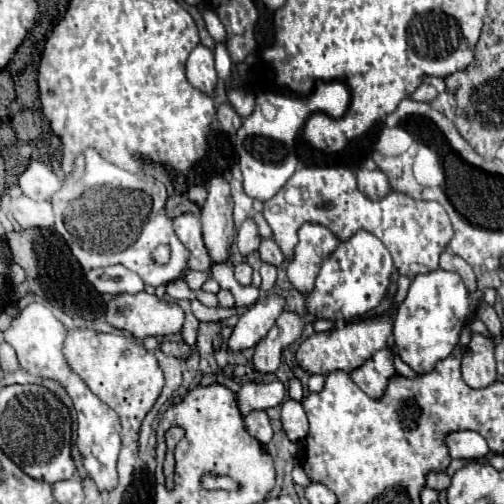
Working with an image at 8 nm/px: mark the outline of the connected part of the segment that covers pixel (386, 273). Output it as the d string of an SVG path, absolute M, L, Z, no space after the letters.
M359 230L351 240L341 242L337 250L323 262L315 280L315 290L305 296L307 312L317 318L335 322L347 322L375 308L387 294L393 272L393 260L389 250L373 234Z

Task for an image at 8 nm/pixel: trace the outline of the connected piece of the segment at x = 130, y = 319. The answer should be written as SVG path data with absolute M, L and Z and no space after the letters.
M147 292L139 294L119 294L107 304L105 320L115 328L129 330L135 338L147 338L147 336L167 336L167 334L179 334L185 322L185 312L177 302L165 302L157 296L151 296Z

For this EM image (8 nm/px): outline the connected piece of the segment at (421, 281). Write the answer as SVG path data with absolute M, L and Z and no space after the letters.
M435 270L417 274L411 280L407 300L403 300L393 318L393 342L399 358L409 364L417 374L427 374L435 362L447 358L459 344L461 328L475 316L475 306L483 300L483 290L469 292L455 272Z

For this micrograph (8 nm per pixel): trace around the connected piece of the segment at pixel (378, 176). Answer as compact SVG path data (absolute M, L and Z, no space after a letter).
M361 168L357 172L357 182L359 182L359 190L363 190L363 194L367 194L367 198L371 198L371 200L385 198L391 192L387 176L381 170Z

